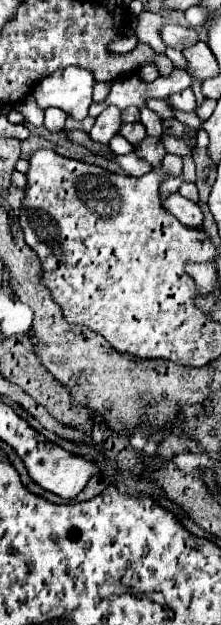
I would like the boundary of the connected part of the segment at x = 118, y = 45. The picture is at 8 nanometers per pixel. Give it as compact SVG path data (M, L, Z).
M120 35L120 37L116 37L116 39L110 41L108 51L116 53L116 55L124 55L124 53L130 53L136 45L138 45L136 35Z

